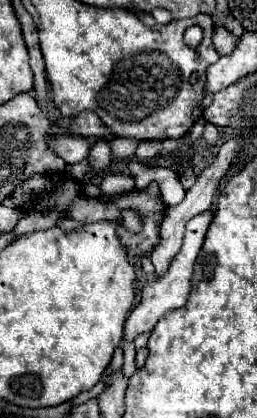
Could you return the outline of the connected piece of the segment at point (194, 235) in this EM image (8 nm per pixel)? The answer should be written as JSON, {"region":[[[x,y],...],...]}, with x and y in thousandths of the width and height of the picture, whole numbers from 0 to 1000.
{"region":[[[805,502],[790,512],[767,512],[751,517],[735,531],[728,531],[728,550],[720,550],[720,565],[712,565],[712,589],[696,598],[696,608],[673,617],[665,636],[658,636],[658,651],[642,660],[626,660],[626,670],[595,670],[588,679],[572,679],[556,689],[556,708],[549,708],[549,722],[541,732],[518,737],[518,746],[502,751],[494,770],[486,770],[486,794],[479,794],[479,818],[518,818],[541,799],[564,799],[564,794],[588,794],[603,785],[603,775],[650,751],[650,746],[673,746],[673,742],[696,742],[720,722],[728,722],[728,703],[735,703],[735,689],[743,689],[743,660],[751,660],[751,636],[759,636],[759,622],[782,603],[782,589],[790,589],[790,574],[798,574],[798,560],[805,560],[805,545],[813,545],[813,531],[821,531],[829,512]]]}

